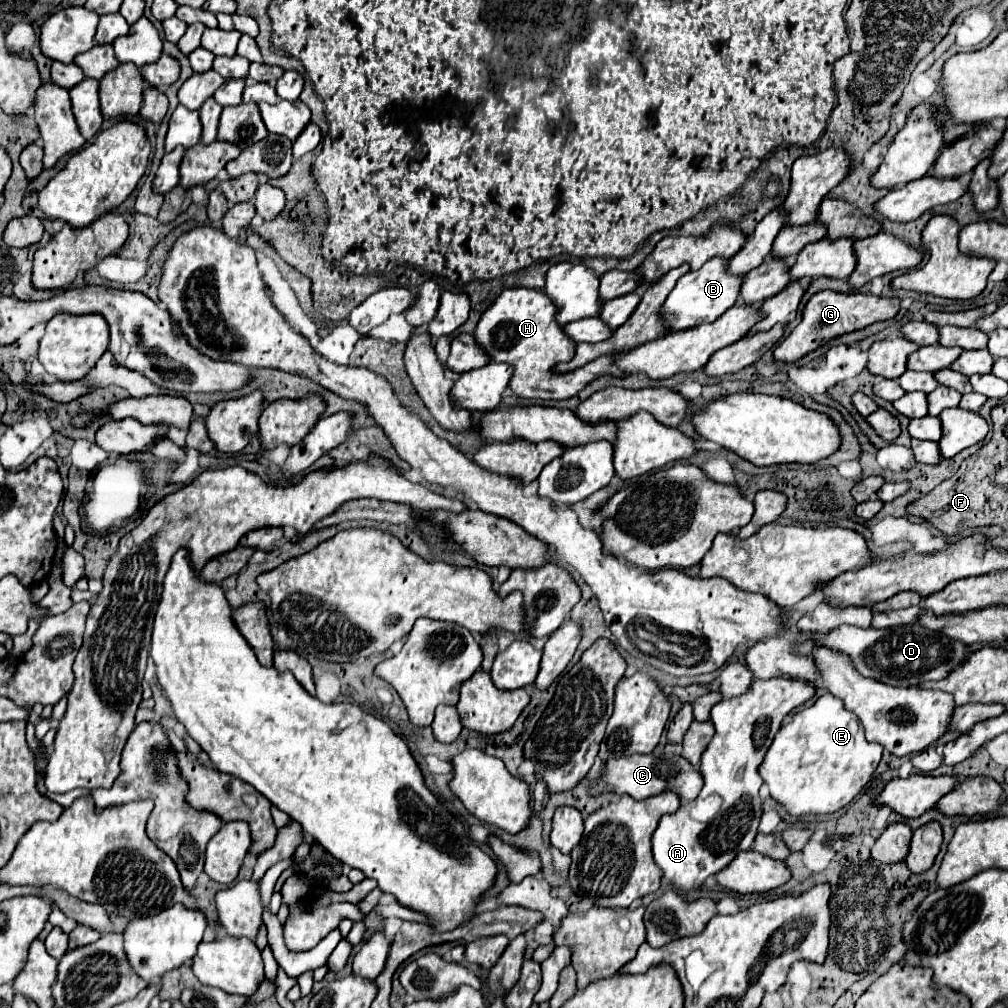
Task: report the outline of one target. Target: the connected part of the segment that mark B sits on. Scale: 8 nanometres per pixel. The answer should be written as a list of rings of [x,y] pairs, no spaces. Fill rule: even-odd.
[[[715,257],[715,259],[707,261],[701,269],[689,271],[687,275],[683,275],[677,281],[675,289],[671,291],[671,295],[667,297],[667,301],[663,305],[663,319],[671,325],[673,331],[691,329],[701,323],[713,323],[723,315],[723,311],[727,311],[729,307],[735,305],[743,279],[741,279],[741,275],[727,273],[727,263],[729,263],[729,259]]]

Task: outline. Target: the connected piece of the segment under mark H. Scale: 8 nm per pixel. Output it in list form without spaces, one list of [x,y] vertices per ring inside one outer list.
[[[505,289],[497,297],[497,301],[483,313],[479,327],[475,329],[475,339],[493,361],[509,363],[515,367],[509,387],[517,397],[561,401],[575,397],[581,389],[585,389],[601,375],[625,377],[625,373],[619,373],[615,359],[613,363],[589,363],[583,369],[571,373],[557,373],[557,363],[573,359],[575,341],[571,341],[563,333],[563,327],[555,321],[555,303],[547,297],[547,293],[537,289]]]

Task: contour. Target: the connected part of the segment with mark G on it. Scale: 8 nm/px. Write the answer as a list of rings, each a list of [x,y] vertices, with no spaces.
[[[819,291],[815,293],[809,303],[805,305],[801,323],[775,347],[775,361],[793,363],[801,359],[805,353],[817,349],[825,341],[863,329],[877,321],[893,319],[899,313],[899,299],[897,297],[877,297],[871,293],[837,293],[837,291]]]

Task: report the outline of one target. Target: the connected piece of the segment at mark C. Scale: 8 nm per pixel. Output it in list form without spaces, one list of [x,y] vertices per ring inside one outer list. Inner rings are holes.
[[[631,755],[631,757],[619,757],[619,759],[611,759],[607,763],[603,763],[601,775],[597,777],[597,781],[591,785],[589,795],[603,795],[603,793],[615,793],[615,795],[629,795],[635,801],[653,797],[655,793],[663,793],[663,791],[675,791],[683,803],[693,801],[697,797],[697,793],[703,787],[703,779],[699,775],[699,769],[693,767],[687,759],[679,757],[679,755]]]

